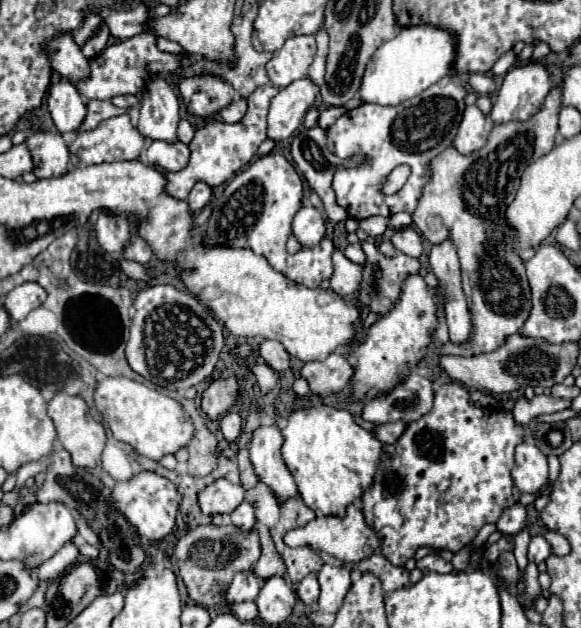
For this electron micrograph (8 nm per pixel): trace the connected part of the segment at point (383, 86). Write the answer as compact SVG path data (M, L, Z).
M435 25L403 27L397 33L397 37L383 43L367 63L359 95L365 103L399 105L423 93L433 83L449 75L455 63L455 55L457 55L457 39L451 31Z

